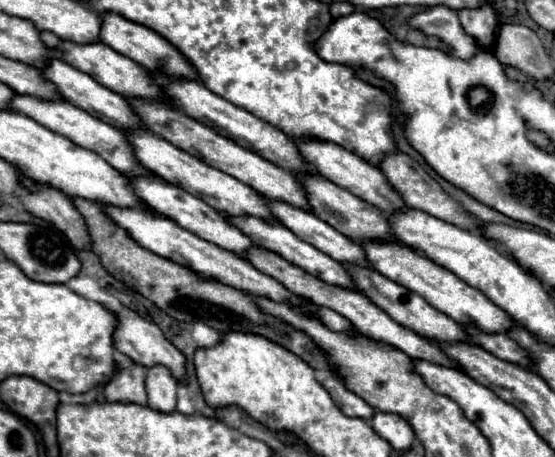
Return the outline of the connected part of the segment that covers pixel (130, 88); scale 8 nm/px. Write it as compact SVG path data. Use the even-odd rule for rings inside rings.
M61 42L59 46L61 50L61 58L71 64L73 68L93 76L99 84L103 84L105 88L121 94L121 96L127 96L127 98L149 98L149 100L161 100L165 104L169 104L169 100L165 100L165 96L161 96L161 92L157 92L157 88L153 88L153 84L149 84L149 72L133 62L131 58L115 52L113 48L109 48L107 44L103 42L97 42L97 44L85 44L85 46L79 46L79 44L73 44L73 42Z

